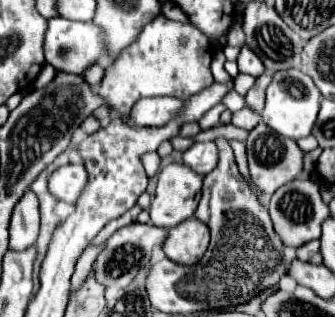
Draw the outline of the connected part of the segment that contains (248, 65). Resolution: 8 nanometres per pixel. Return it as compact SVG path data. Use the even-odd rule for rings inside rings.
M242 46L242 48L240 48L238 68L240 68L242 74L250 74L250 76L256 76L256 78L258 78L260 74L264 74L264 66L262 66L260 58L258 58L252 50L248 50L248 46Z

